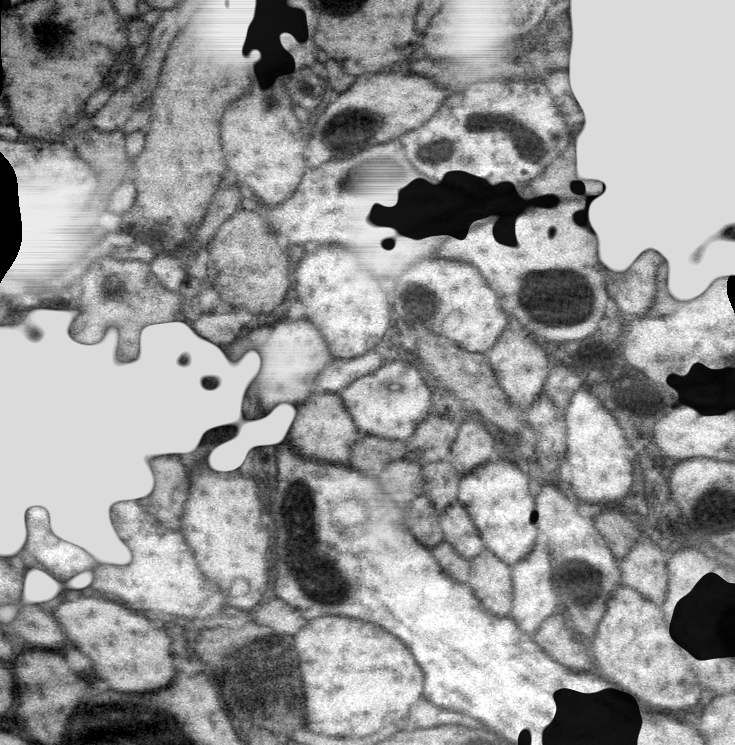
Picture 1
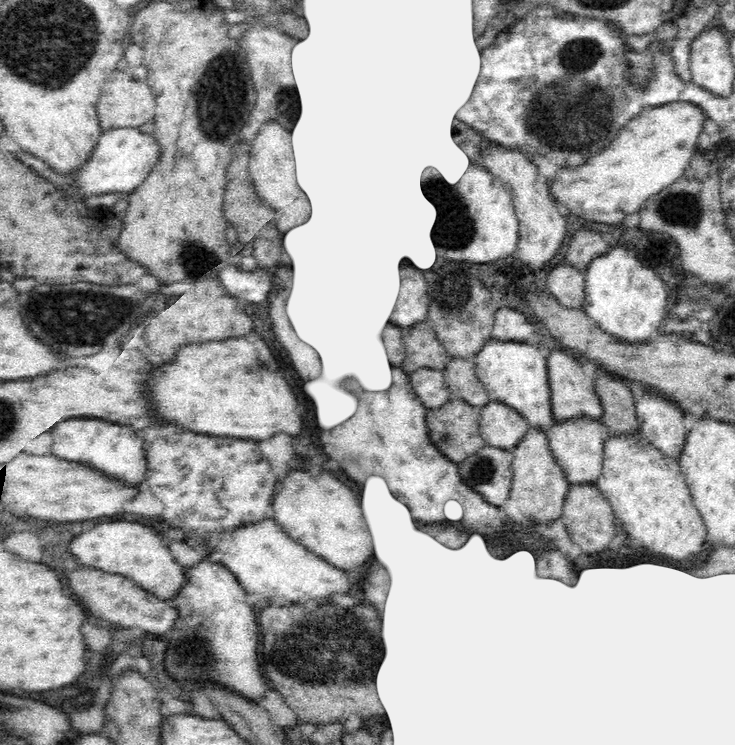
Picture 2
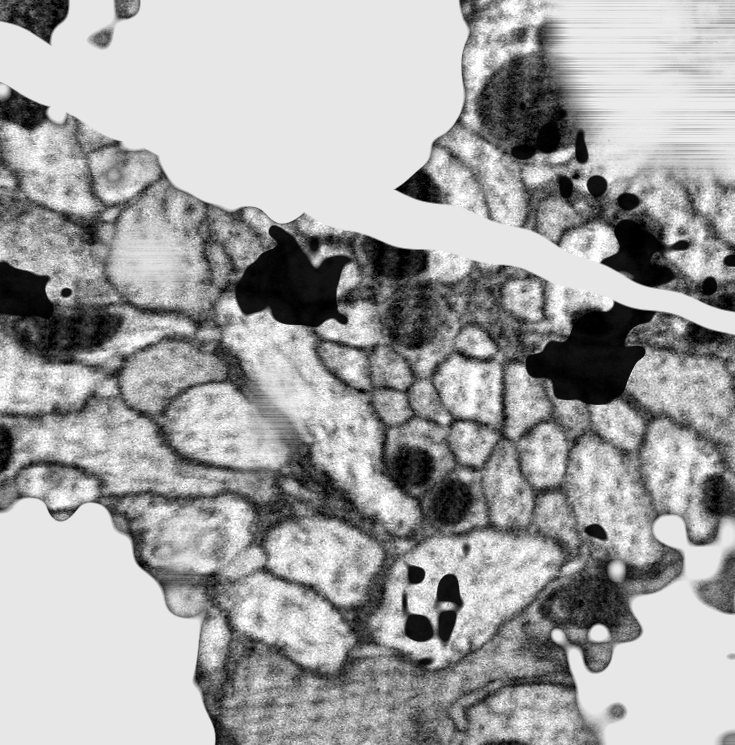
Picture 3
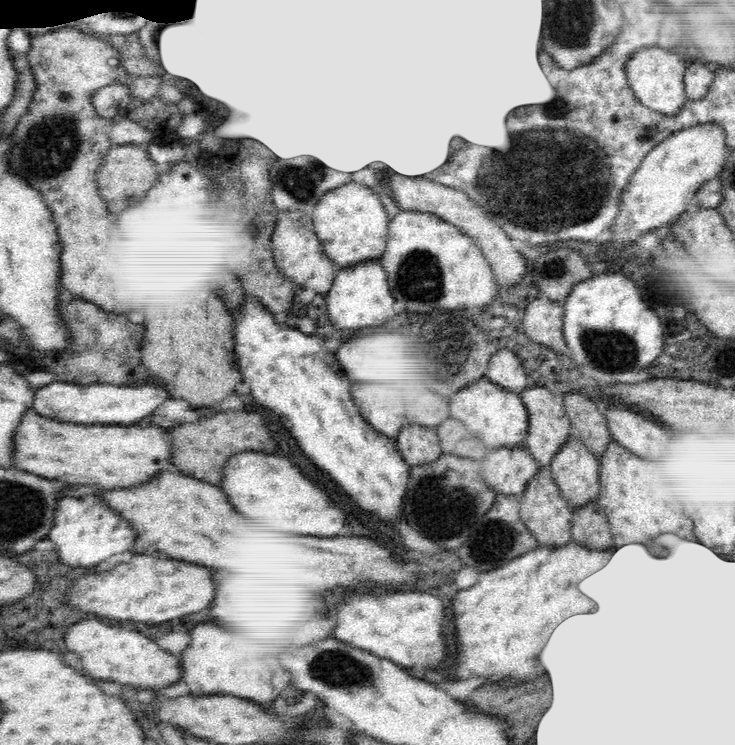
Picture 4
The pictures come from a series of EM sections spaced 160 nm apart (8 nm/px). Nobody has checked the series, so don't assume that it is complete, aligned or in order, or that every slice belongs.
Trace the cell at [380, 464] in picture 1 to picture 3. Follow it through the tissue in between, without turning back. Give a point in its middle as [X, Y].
[389, 371]

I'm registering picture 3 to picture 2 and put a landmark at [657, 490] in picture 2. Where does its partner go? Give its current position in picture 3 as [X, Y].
[628, 518]

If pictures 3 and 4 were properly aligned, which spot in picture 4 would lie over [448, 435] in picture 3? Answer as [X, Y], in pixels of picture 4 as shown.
[486, 479]

